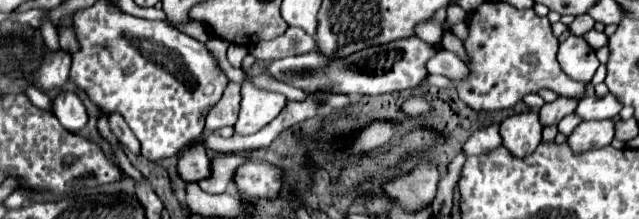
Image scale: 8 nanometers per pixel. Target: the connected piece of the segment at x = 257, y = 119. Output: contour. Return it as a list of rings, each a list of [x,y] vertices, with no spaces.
[[[250,80],[242,82],[240,118],[236,122],[236,134],[254,134],[272,122],[286,106],[286,96],[256,88]]]

